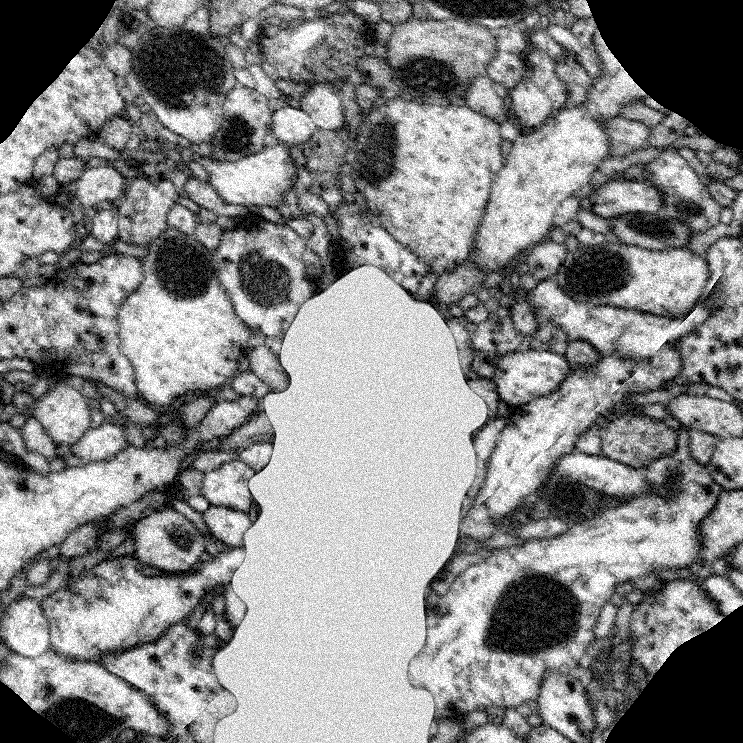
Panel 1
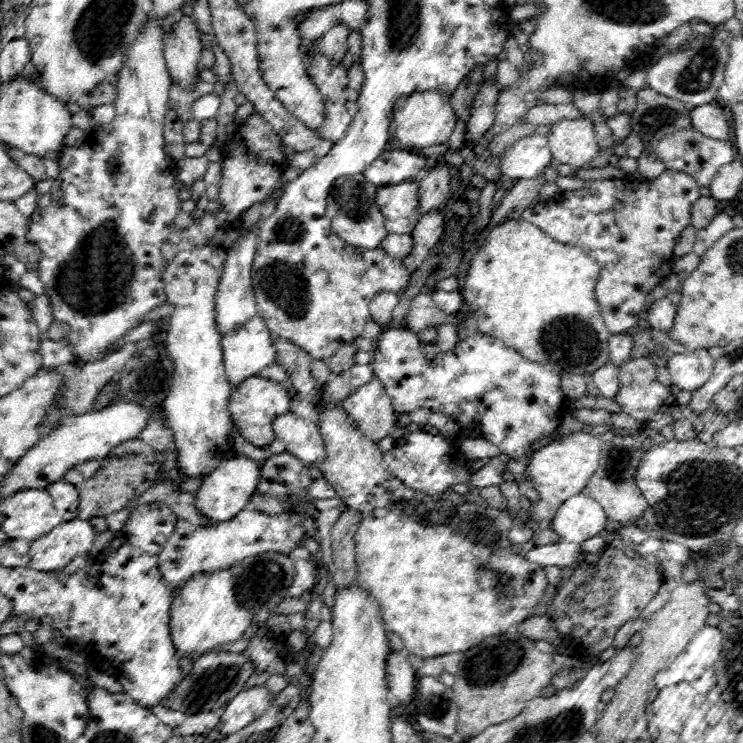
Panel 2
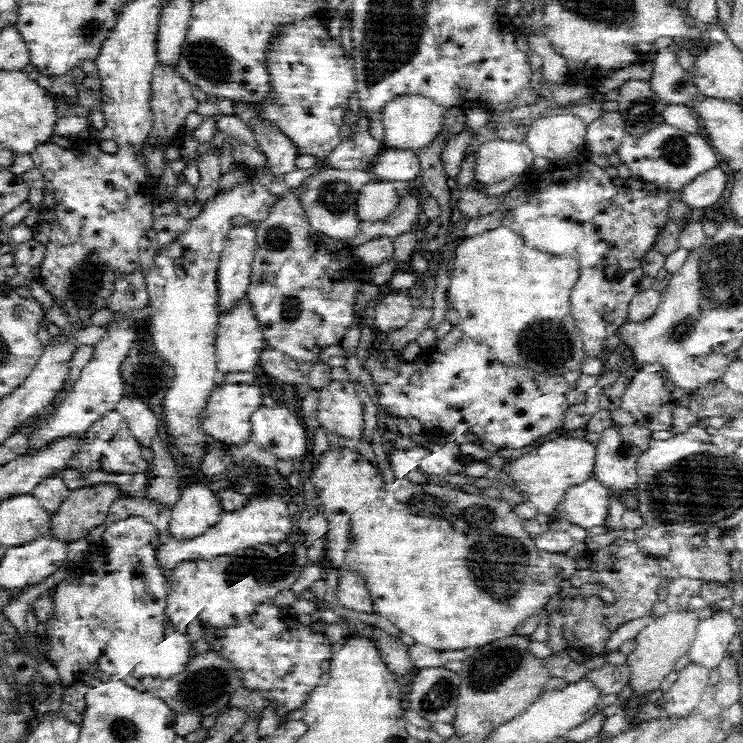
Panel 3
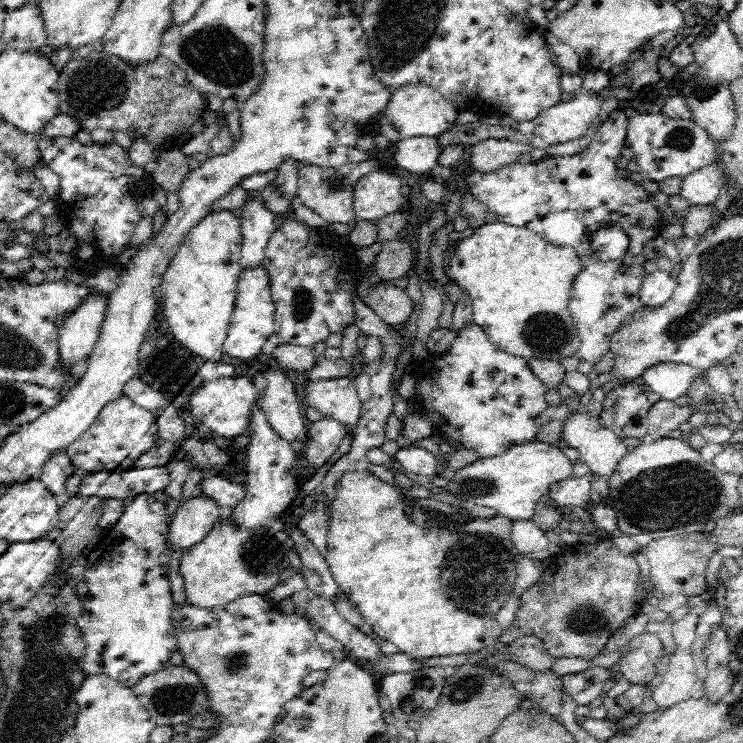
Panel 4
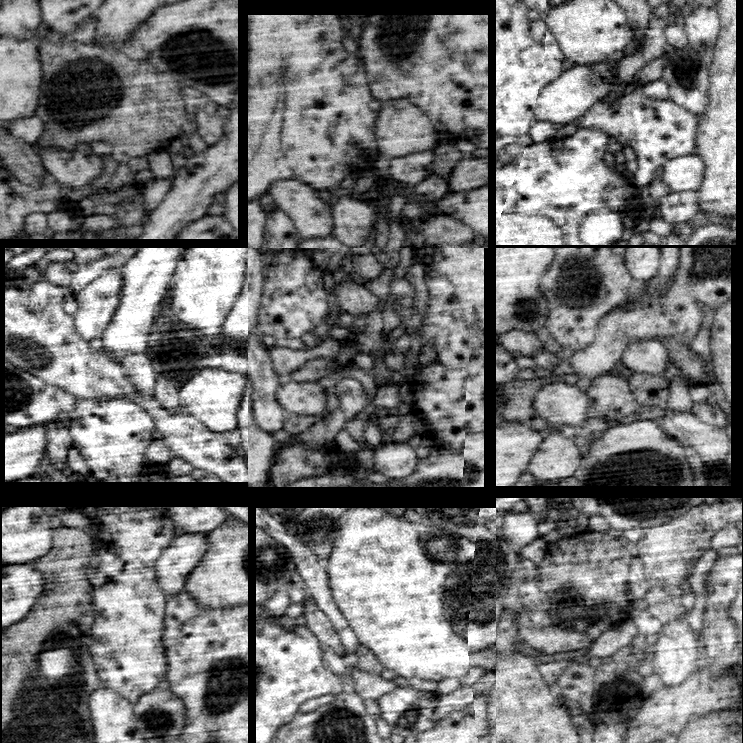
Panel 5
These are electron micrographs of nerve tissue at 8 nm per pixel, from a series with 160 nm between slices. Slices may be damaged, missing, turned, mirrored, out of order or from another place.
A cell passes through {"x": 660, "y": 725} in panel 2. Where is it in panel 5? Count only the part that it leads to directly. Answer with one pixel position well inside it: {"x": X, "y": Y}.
{"x": 676, "y": 654}

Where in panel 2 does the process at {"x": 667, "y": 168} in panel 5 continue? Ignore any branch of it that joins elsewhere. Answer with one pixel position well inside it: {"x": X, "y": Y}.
{"x": 728, "y": 182}

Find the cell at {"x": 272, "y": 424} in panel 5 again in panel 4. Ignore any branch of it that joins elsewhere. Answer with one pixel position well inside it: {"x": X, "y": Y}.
{"x": 279, "y": 401}

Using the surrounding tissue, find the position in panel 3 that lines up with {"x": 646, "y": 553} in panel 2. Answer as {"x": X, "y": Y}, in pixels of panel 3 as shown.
{"x": 657, "y": 547}

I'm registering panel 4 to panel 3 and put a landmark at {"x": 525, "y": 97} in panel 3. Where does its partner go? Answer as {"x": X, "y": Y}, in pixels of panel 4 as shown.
{"x": 536, "y": 91}

